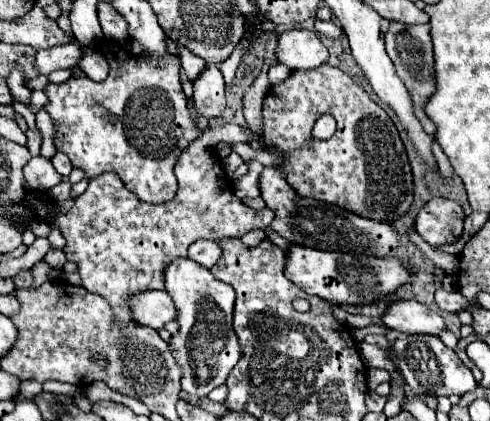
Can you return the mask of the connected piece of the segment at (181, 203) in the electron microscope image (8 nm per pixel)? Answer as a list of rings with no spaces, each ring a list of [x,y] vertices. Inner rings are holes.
[[[220,124],[204,130],[188,148],[178,156],[176,178],[178,192],[174,200],[166,204],[148,204],[132,194],[118,174],[102,174],[90,180],[86,192],[74,200],[74,206],[68,214],[50,212],[48,204],[36,206],[36,214],[58,226],[66,238],[66,256],[76,262],[82,286],[104,296],[120,322],[132,320],[128,298],[144,290],[164,290],[164,268],[176,260],[186,258],[186,250],[192,242],[200,238],[222,240],[222,238],[240,238],[254,228],[268,228],[274,220],[270,208],[252,210],[248,208],[226,184],[224,168],[214,156],[214,144],[222,140],[246,142],[250,144],[256,134],[250,128],[238,124]]]

